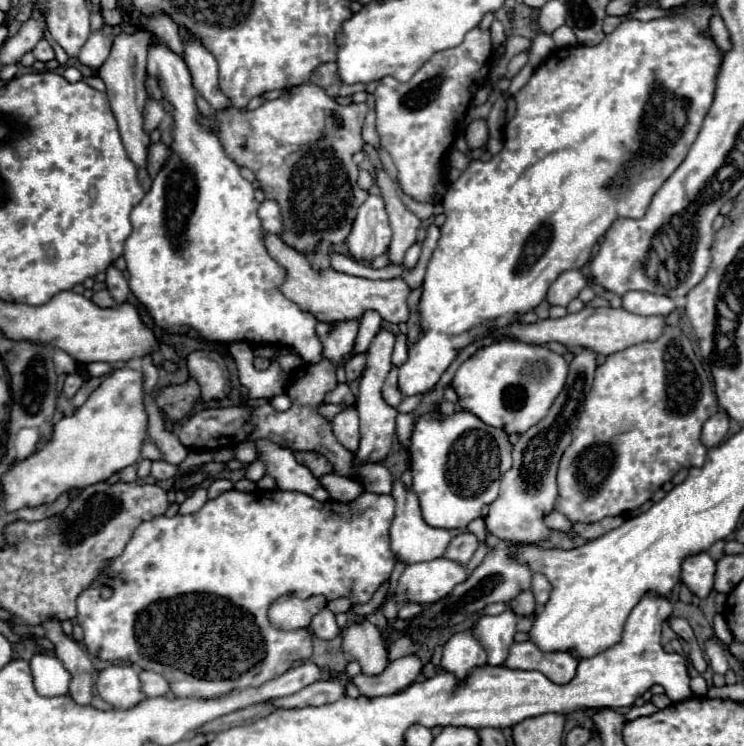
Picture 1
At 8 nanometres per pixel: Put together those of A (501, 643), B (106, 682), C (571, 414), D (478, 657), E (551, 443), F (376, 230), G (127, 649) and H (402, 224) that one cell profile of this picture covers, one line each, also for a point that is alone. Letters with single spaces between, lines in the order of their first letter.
A
B
C E
D
F
G
H

